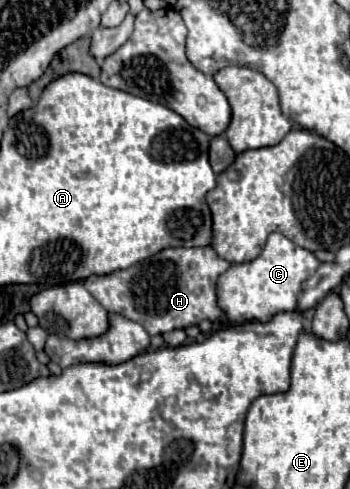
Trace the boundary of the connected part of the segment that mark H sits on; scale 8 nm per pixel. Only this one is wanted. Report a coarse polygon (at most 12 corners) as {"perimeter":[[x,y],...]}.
{"perimeter":[[165,248],[89,276],[111,314],[151,336],[221,316],[231,264],[205,248]]}

